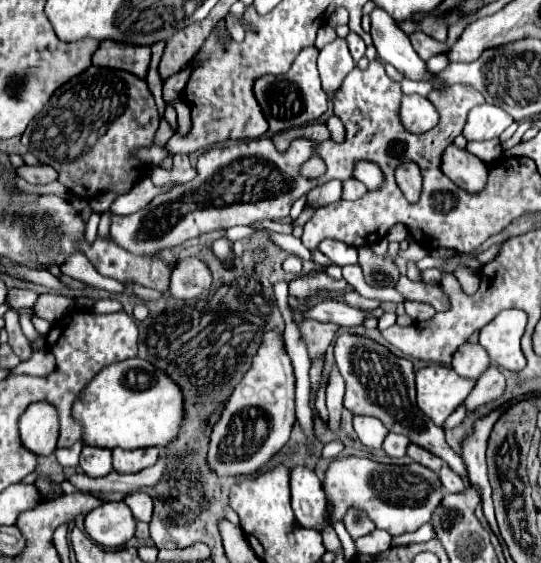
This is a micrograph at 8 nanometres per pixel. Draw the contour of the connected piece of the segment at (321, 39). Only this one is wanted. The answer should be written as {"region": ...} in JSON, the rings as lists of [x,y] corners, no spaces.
{"region":[[[328,24],[321,26],[321,29],[317,32],[315,46],[321,50],[325,45],[334,41],[337,38],[335,29]]]}

